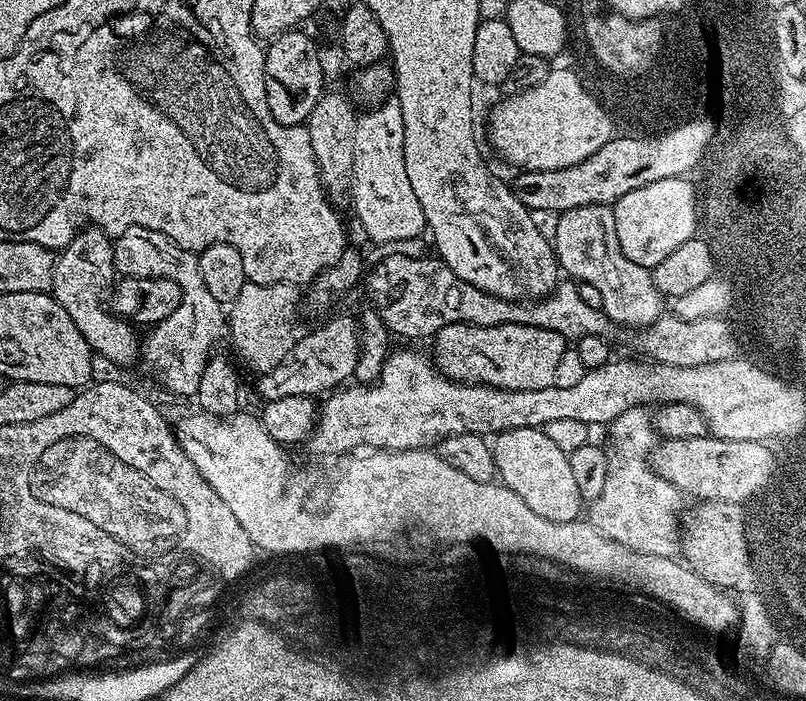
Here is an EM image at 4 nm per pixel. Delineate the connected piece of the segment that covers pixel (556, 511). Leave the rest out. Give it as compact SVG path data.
M515 428L499 433L495 440L491 447L492 456L497 475L505 487L518 491L522 501L550 521L568 522L581 517L584 501L570 468L568 454L558 449L543 429Z

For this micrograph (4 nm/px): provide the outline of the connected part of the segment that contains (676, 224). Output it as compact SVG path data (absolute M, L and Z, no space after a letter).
M674 176L651 182L630 194L622 194L611 205L618 246L630 262L649 270L658 266L662 258L674 254L678 246L693 239L698 232L698 192L687 178Z

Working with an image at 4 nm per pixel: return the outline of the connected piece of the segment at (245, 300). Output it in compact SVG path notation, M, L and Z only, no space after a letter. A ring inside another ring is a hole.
M245 282L238 298L233 300L226 320L232 323L232 344L240 356L256 371L256 374L271 372L287 357L297 342L294 322L291 318L296 310L295 287L288 283L249 284Z

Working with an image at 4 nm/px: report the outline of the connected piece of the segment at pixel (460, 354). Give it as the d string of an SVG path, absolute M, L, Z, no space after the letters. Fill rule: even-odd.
M451 324L434 337L434 364L451 380L470 378L471 383L485 386L496 381L499 387L515 392L542 390L554 385L558 364L566 349L564 340L565 333L539 328L537 324L503 324L489 328Z

